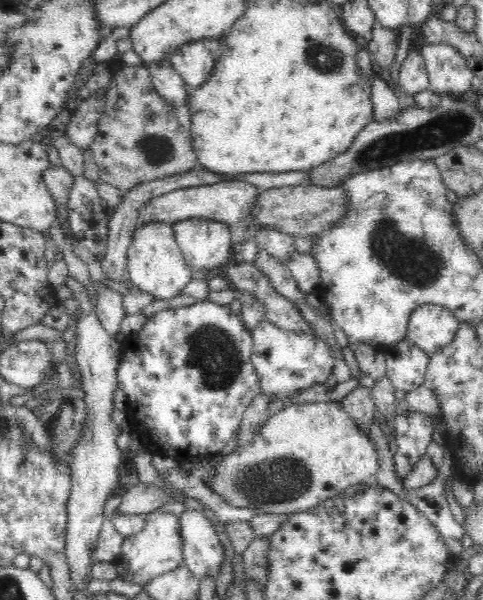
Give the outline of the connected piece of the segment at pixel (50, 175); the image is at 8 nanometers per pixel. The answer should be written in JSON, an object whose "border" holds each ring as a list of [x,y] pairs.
{"border":[[[63,165],[51,166],[44,170],[42,179],[56,203],[57,219],[64,223],[65,228],[70,228],[68,222],[68,196],[72,188],[74,177],[67,172]]]}

